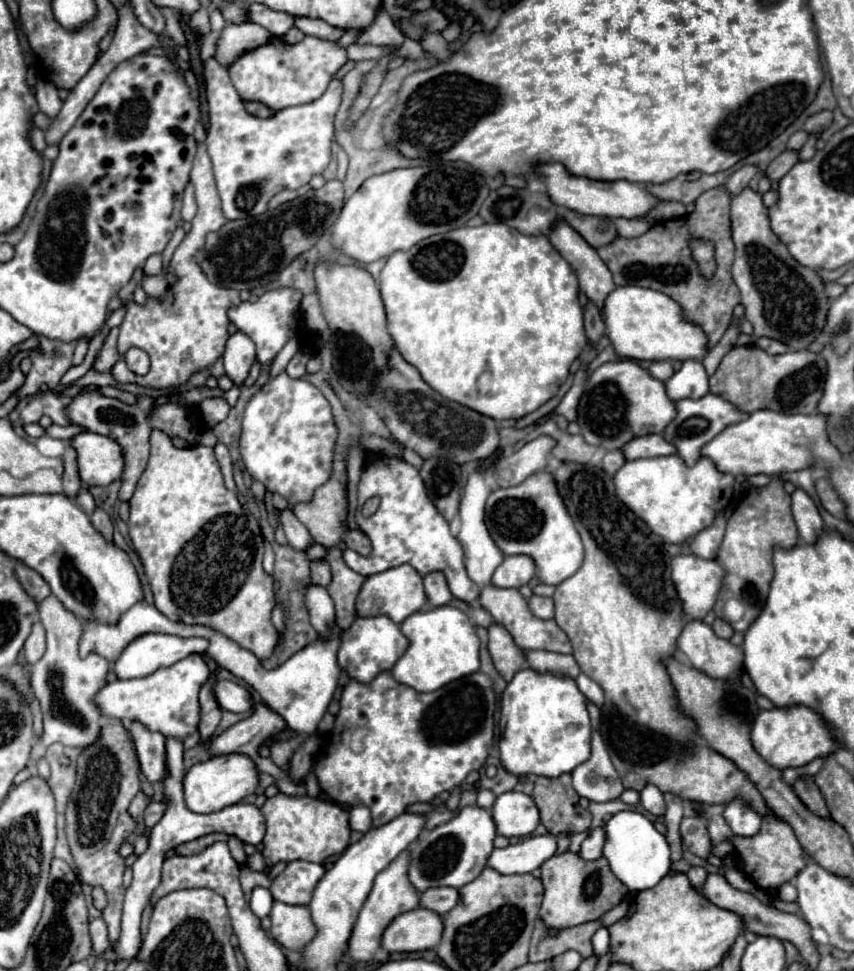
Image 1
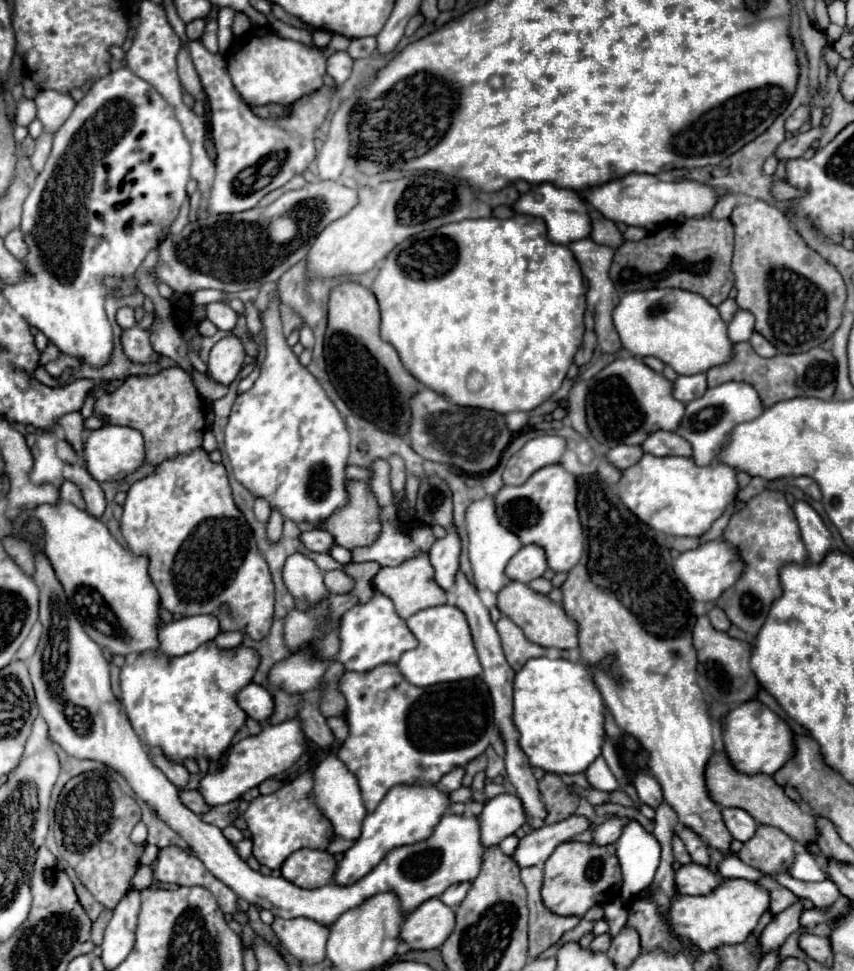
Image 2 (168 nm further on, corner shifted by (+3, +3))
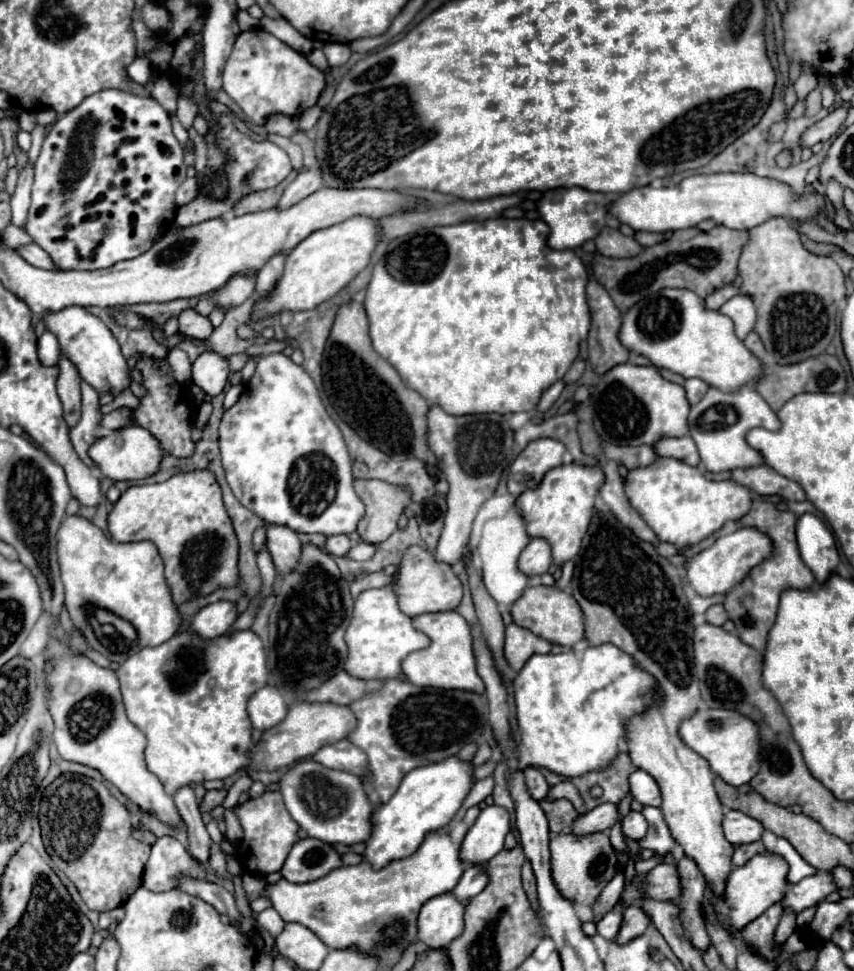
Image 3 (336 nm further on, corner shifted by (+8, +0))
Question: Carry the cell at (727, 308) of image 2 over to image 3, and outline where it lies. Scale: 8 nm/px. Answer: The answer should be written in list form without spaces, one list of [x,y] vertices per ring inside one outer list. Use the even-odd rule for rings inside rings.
[[[725,285],[723,289],[717,289],[717,291],[713,291],[707,299],[705,299],[705,305],[709,307],[709,309],[719,309],[725,301],[729,301],[731,297],[735,297],[737,295],[737,287],[735,285]]]

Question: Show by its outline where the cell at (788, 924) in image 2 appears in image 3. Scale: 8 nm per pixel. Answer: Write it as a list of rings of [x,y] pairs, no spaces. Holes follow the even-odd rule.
[[[813,875],[813,877],[799,881],[797,885],[793,885],[791,891],[785,895],[783,905],[785,905],[785,909],[791,909],[795,915],[799,915],[803,909],[813,907],[817,901],[821,901],[835,889],[837,887],[835,887],[831,875],[823,875],[823,877]]]

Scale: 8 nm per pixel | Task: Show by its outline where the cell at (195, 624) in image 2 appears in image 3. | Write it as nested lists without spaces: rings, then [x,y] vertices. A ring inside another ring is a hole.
[[[219,601],[219,603],[203,607],[191,619],[187,633],[197,635],[201,639],[215,639],[219,635],[225,635],[235,619],[237,619],[237,605]]]

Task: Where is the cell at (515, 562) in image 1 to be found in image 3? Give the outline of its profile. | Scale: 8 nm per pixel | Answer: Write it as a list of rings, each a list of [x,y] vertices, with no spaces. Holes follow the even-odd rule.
[[[531,539],[519,555],[519,571],[527,577],[547,573],[551,565],[551,547],[545,539]]]

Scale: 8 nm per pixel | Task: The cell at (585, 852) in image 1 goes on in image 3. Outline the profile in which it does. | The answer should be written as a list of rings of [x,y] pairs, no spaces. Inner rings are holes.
[[[631,811],[623,823],[621,823],[621,833],[627,837],[627,839],[635,839],[635,841],[641,841],[647,833],[647,821],[641,813],[637,811]]]

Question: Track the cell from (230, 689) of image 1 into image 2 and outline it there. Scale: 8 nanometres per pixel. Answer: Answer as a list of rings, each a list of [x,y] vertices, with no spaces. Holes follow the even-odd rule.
[[[248,684],[244,690],[238,692],[236,698],[246,714],[258,722],[266,722],[274,714],[272,692],[260,684]]]

